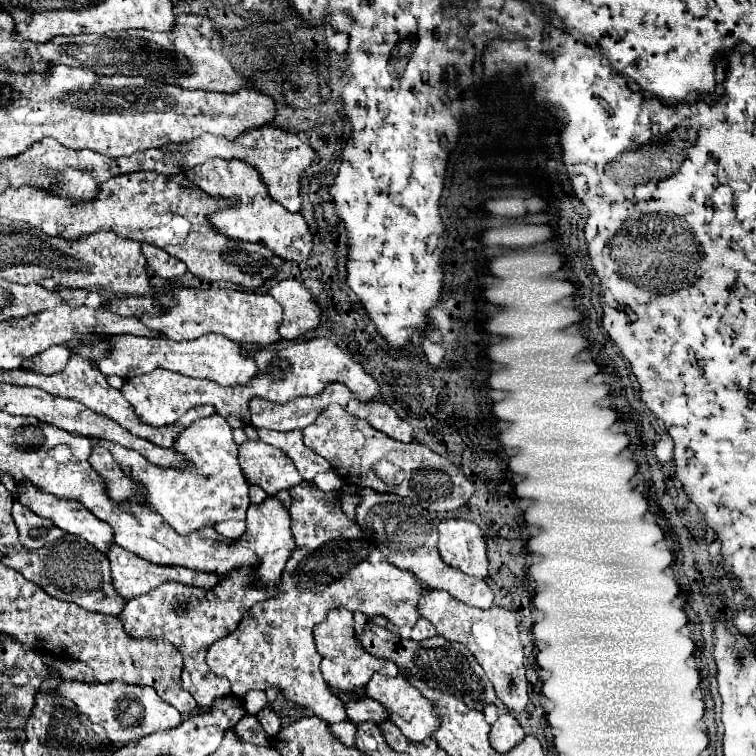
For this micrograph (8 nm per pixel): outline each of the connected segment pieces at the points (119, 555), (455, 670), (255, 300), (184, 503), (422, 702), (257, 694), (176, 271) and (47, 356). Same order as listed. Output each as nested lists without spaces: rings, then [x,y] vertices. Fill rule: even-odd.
[[[114,545],[112,551],[108,551],[108,559],[110,559],[110,565],[112,565],[112,579],[114,579],[114,587],[116,591],[120,591],[120,595],[124,595],[126,599],[134,599],[142,593],[148,593],[152,589],[156,589],[158,585],[162,583],[168,583],[168,581],[178,581],[178,583],[184,583],[184,585],[192,585],[192,587],[200,587],[200,589],[214,589],[218,579],[216,575],[208,575],[208,573],[198,573],[198,571],[188,571],[184,567],[168,567],[168,565],[158,565],[158,563],[150,563],[130,551],[124,551],[122,547]]]
[[[354,613],[354,625],[356,625],[358,641],[364,649],[374,653],[376,657],[394,661],[398,665],[400,673],[406,671],[408,675],[424,681],[430,689],[456,695],[458,699],[462,699],[468,707],[472,707],[476,711],[484,711],[486,705],[492,705],[498,699],[484,669],[476,663],[476,659],[470,655],[470,651],[464,649],[460,643],[452,643],[440,635],[436,635],[432,639],[424,639],[424,641],[402,639],[398,633],[372,623],[372,619],[366,617],[364,613]]]
[[[176,289],[176,305],[164,309],[164,315],[156,319],[142,319],[146,327],[164,333],[168,339],[198,339],[206,333],[220,333],[236,343],[252,345],[274,345],[282,341],[278,327],[282,323],[282,305],[272,295],[252,293],[248,289]]]
[[[212,415],[208,419],[198,419],[192,427],[188,427],[180,439],[174,443],[178,451],[184,451],[192,461],[192,469],[188,471],[172,471],[162,469],[148,463],[140,453],[120,447],[118,443],[104,443],[136,479],[140,479],[148,491],[148,503],[154,511],[158,511],[164,521],[178,531],[180,535],[188,535],[202,527],[212,527],[218,521],[228,519],[246,519],[246,509],[250,505],[248,499],[248,481],[242,475],[238,465],[238,445],[232,439],[232,429],[228,421],[220,415]]]
[[[376,673],[370,683],[366,685],[366,695],[380,701],[390,717],[400,717],[400,731],[410,739],[410,741],[424,741],[428,737],[432,737],[432,731],[436,731],[440,727],[440,717],[434,715],[434,703],[424,697],[404,675],[396,675],[396,677],[384,677],[380,673]]]
[[[250,691],[250,693],[244,697],[244,707],[248,707],[248,713],[250,713],[250,715],[256,715],[266,703],[268,703],[268,701],[266,701],[264,691]]]
[[[142,243],[142,251],[148,259],[148,265],[154,269],[156,275],[160,275],[164,279],[172,279],[172,277],[182,277],[186,273],[186,265],[180,259],[172,259],[162,249],[148,245],[148,243]]]
[[[52,347],[40,355],[36,355],[36,359],[28,359],[22,363],[22,369],[28,369],[28,371],[36,371],[36,373],[58,373],[66,367],[68,363],[68,357],[70,357],[70,351],[64,349],[64,347]]]

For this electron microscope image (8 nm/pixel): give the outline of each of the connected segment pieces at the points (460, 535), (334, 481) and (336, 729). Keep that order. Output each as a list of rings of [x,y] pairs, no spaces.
[[[444,519],[438,523],[438,533],[438,549],[444,563],[472,577],[488,575],[486,537],[476,523],[462,519]]]
[[[326,471],[326,473],[320,473],[314,477],[314,483],[322,489],[322,491],[338,491],[342,487],[342,479],[336,471]]]
[[[344,721],[344,723],[336,723],[336,725],[330,725],[332,733],[342,741],[346,743],[348,747],[354,747],[354,733],[356,733],[356,725],[352,721]]]

